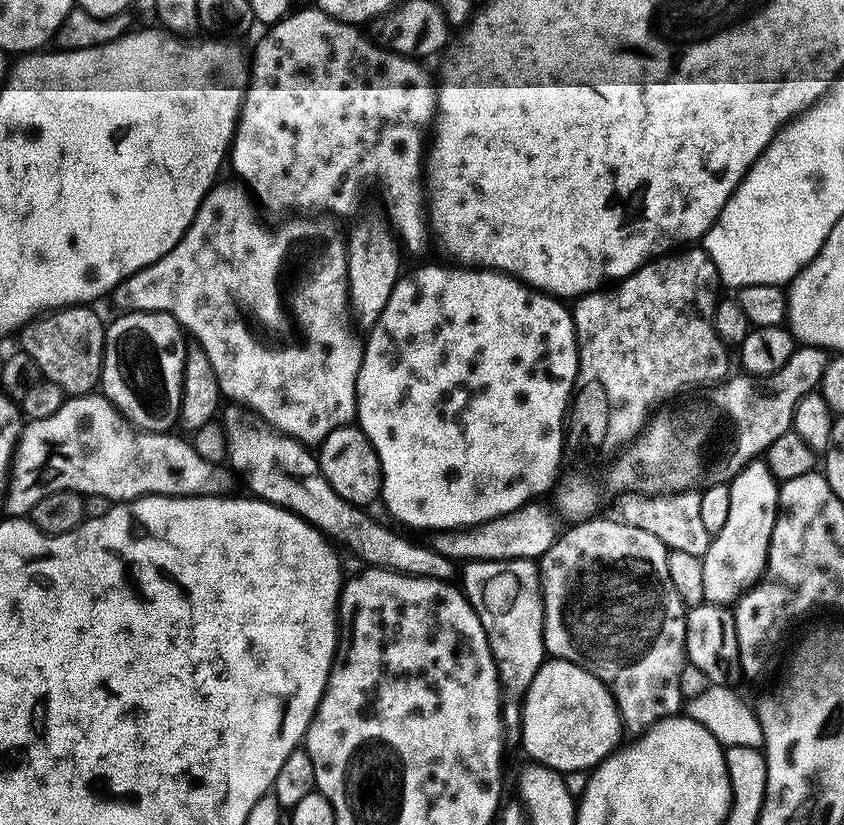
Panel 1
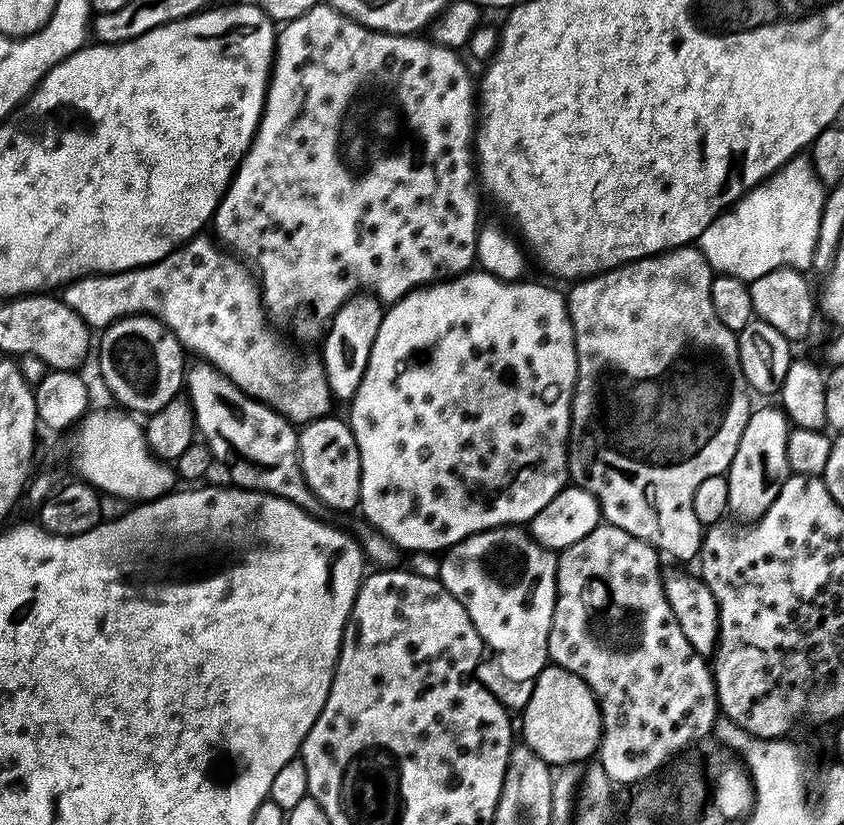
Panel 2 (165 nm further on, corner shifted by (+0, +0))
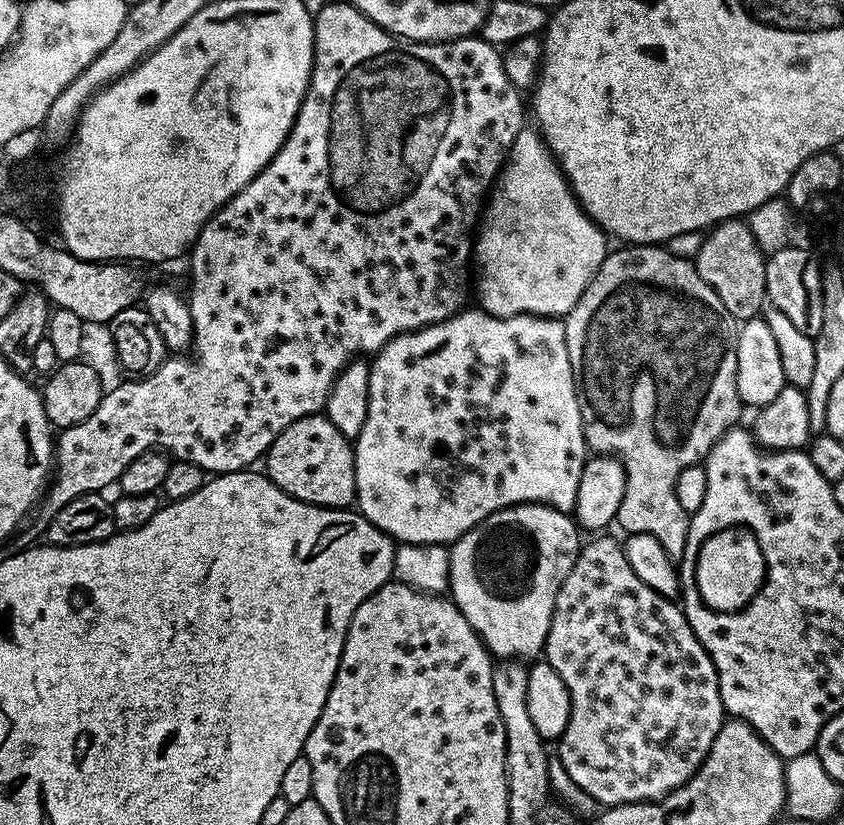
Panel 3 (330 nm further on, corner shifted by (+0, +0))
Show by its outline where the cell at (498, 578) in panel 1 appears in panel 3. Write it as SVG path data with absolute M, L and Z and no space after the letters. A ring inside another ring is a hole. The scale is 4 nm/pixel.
M515 504L513 508L504 508L501 512L490 514L481 524L474 526L466 535L460 537L455 544L451 545L448 556L450 599L452 603L458 606L458 610L462 610L466 622L470 622L470 626L483 640L485 648L488 649L493 657L499 658L501 661L518 660L521 662L532 662L543 653L544 643L552 625L552 615L554 614L554 606L558 598L558 590L562 590L562 582L566 582L570 570L574 570L574 562L580 557L582 547L580 535L582 535L581 529L578 527L575 519L567 512L560 512L548 504Z

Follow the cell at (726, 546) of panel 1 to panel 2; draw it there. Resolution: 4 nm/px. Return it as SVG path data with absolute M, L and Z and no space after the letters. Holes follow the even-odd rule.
M779 406L757 407L752 417L746 422L746 430L742 430L742 442L738 442L734 462L730 462L726 473L730 486L728 510L737 521L759 520L762 514L766 514L770 502L778 498L778 490L782 490L782 486L790 475L786 456L786 440L789 431L790 421L785 416L784 409Z

